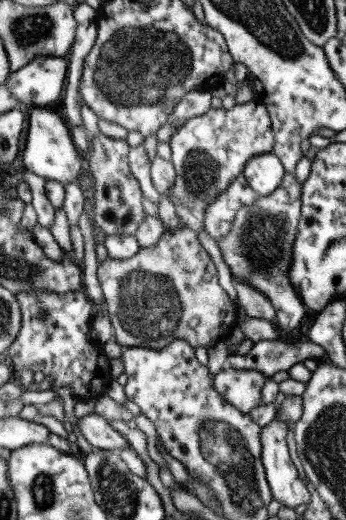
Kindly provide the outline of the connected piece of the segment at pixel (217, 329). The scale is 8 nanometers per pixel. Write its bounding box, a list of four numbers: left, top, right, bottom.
[96,219,237,350]

